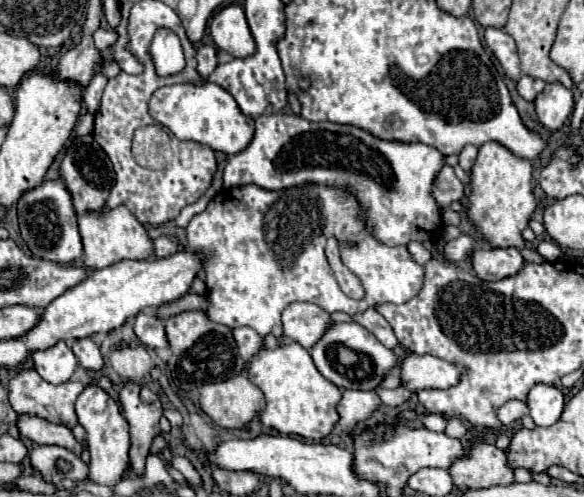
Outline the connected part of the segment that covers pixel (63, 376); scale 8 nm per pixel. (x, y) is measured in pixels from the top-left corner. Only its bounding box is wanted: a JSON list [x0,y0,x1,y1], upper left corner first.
[32,340,78,384]

